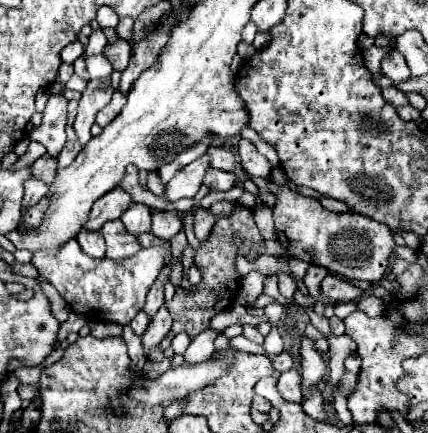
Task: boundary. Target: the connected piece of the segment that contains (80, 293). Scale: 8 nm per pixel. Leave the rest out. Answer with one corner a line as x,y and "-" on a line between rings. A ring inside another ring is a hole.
76,240
66,242
56,254
48,254
40,250
32,256
32,264
36,266
38,274
42,274
70,304
76,314
86,316
88,320
104,320
104,322
118,322
128,324
146,302
146,294
160,274
164,266
164,252
168,248
152,246
142,248
132,258
124,260
108,260
108,258
88,258

